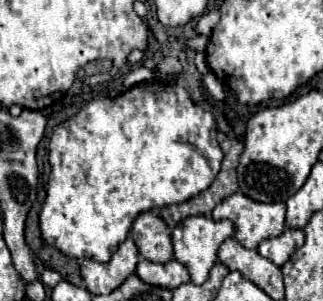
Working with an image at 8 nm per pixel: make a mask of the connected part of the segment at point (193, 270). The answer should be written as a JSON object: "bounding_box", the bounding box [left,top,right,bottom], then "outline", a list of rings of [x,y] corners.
{"bounding_box":[172,215,234,285],"outline":[[[194,215],[194,217],[188,217],[184,219],[182,223],[178,223],[172,231],[172,247],[174,247],[174,259],[180,261],[190,277],[192,277],[192,283],[200,285],[208,279],[208,273],[212,269],[212,265],[216,263],[216,257],[218,257],[218,247],[222,245],[224,239],[232,237],[234,235],[234,223],[224,219],[224,221],[216,221],[212,217],[206,217],[206,215]]]}

